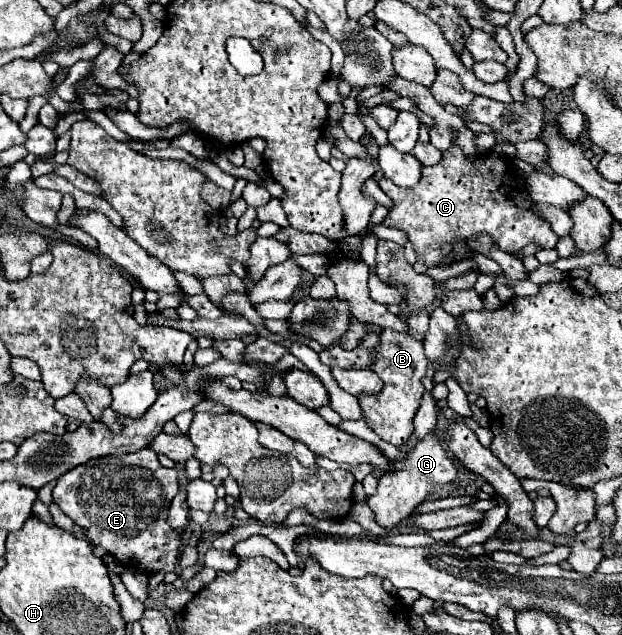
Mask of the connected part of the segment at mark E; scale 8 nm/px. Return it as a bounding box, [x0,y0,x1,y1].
[53,449,181,573]

